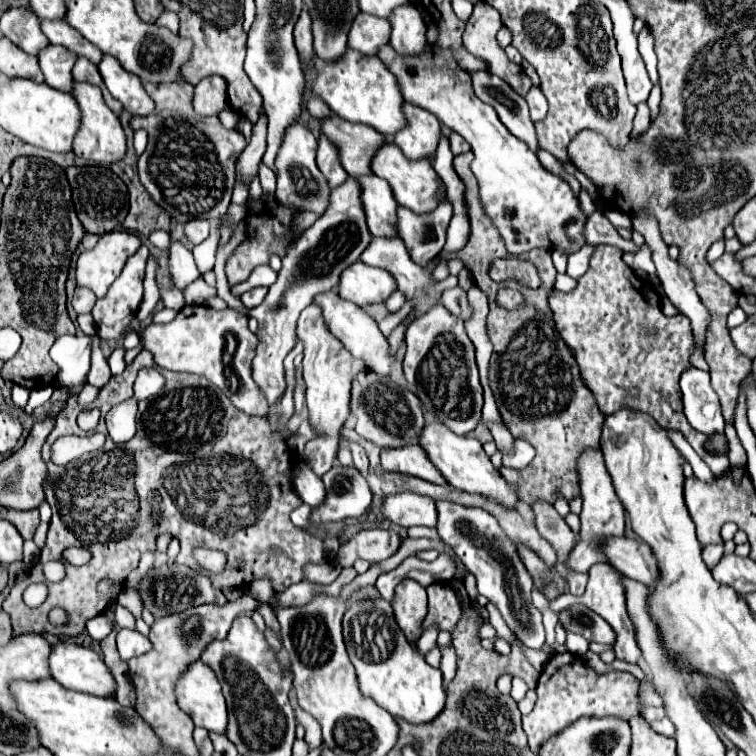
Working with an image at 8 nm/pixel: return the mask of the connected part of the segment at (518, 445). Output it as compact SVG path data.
M515 440L515 454L513 456L503 456L503 466L523 470L533 460L533 456L535 456L535 450L527 442Z

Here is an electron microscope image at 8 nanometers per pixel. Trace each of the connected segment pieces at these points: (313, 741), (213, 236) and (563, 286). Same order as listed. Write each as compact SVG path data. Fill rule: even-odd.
M291 696L291 704L293 704L293 708L295 708L295 716L297 716L297 720L303 724L303 728L305 728L305 742L307 742L307 746L309 746L309 750L315 750L317 746L321 746L321 726L315 722L315 718L313 716L309 716L307 712L303 712L299 706L297 706L297 700L295 700L295 696Z
M213 224L209 238L203 240L201 244L197 244L197 246L193 248L193 256L195 256L195 262L197 262L199 270L201 270L201 274L213 268L213 264L215 264L215 252L217 252L217 242L219 242L219 239L219 226Z
M557 274L557 280L555 280L555 290L561 290L561 292L571 292L575 288L575 280L567 274Z

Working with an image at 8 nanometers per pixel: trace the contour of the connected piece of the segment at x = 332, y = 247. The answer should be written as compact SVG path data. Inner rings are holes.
M347 178L339 188L331 192L325 214L303 232L303 238L299 238L283 258L283 268L279 270L277 282L269 288L267 298L249 310L249 316L255 316L259 322L259 346L253 358L253 380L265 394L269 406L273 406L287 390L283 360L295 346L295 322L301 310L313 302L315 294L337 288L339 274L349 264L359 260L369 240L371 234L365 226L365 214L361 210L359 186L353 178Z

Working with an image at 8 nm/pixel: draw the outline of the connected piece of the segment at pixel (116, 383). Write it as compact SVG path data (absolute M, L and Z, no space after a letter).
M141 350L141 352L137 354L137 358L125 368L125 372L123 372L121 376L111 376L111 380L99 390L99 396L97 396L97 400L95 400L95 406L101 410L101 420L99 420L99 426L97 426L99 432L107 434L103 416L105 416L107 410L111 410L117 402L127 400L127 398L133 396L133 382L135 382L135 376L137 376L137 372L139 372L141 368L145 368L145 366L157 366L157 364L153 362L153 356L151 356L151 354L145 354L145 350Z

